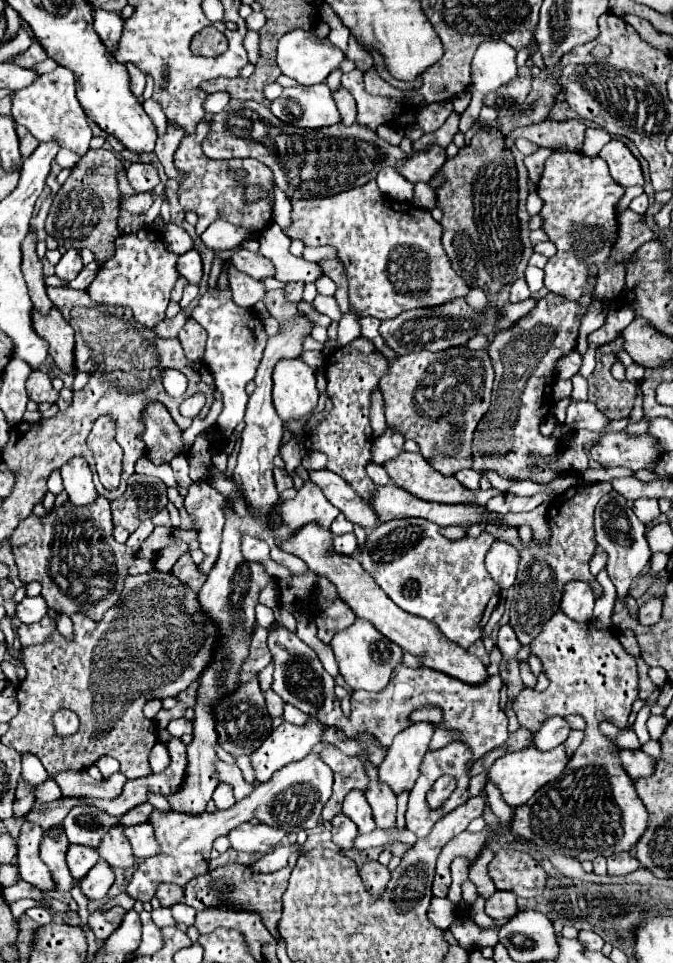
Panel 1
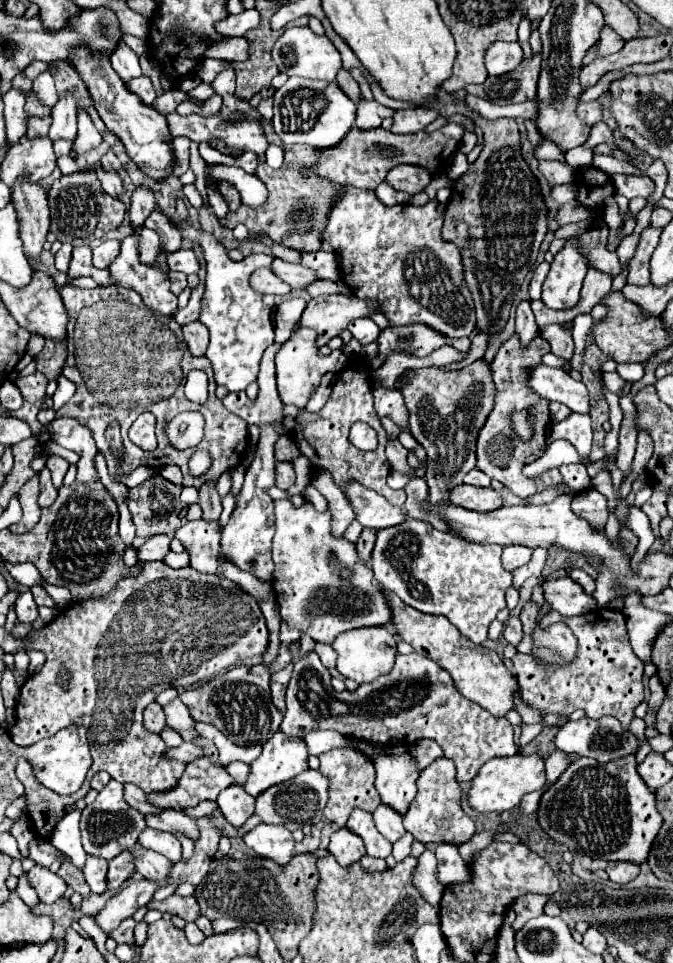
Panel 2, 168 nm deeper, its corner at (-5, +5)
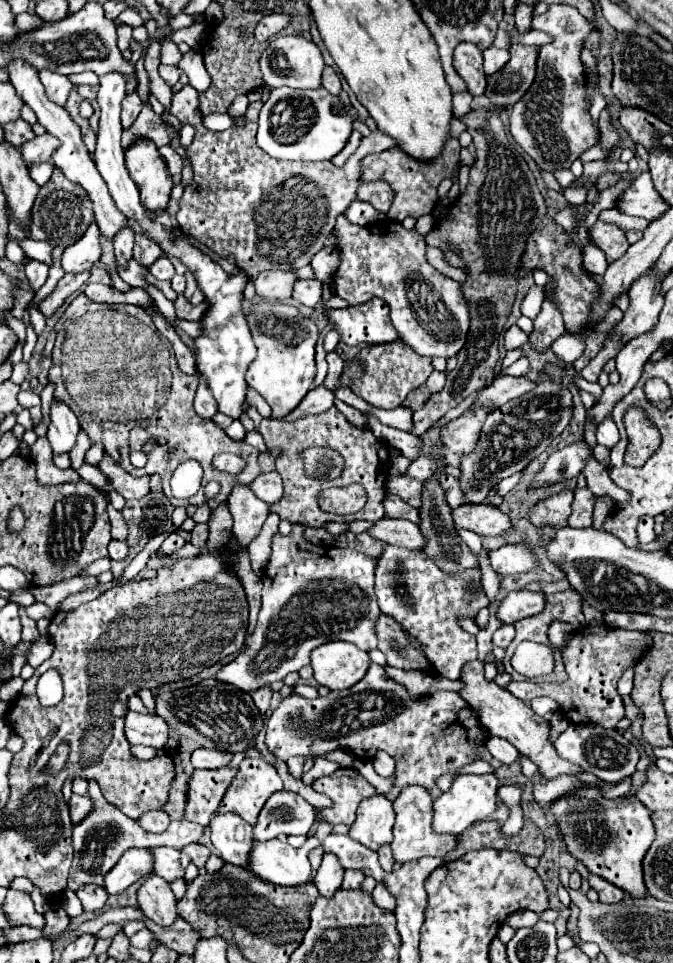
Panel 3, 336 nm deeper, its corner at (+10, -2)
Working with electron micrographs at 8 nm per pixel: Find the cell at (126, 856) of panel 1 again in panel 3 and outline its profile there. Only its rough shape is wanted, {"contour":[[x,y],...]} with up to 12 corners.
{"contour":[[154,873],[138,891],[138,905],[162,927],[178,917],[170,885]]}

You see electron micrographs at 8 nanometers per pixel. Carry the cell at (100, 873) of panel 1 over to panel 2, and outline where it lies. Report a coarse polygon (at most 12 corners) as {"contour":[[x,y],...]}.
{"contour":[[121,852],[109,862],[107,886],[111,890],[135,872],[131,854]]}

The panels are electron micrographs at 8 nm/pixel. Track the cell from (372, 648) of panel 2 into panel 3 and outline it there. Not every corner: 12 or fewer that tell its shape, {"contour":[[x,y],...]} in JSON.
{"contour":[[330,641],[310,655],[314,679],[350,689],[368,671],[366,651]]}

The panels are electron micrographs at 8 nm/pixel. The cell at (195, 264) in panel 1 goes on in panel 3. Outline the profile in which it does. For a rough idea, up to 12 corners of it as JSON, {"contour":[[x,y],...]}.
{"contour":[[160,257],[148,267],[160,281],[172,279],[174,267],[168,257]]}

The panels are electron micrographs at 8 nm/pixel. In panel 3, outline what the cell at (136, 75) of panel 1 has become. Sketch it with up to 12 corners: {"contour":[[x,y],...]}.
{"contour":[[138,93],[122,101],[122,127],[128,129],[142,111]]}

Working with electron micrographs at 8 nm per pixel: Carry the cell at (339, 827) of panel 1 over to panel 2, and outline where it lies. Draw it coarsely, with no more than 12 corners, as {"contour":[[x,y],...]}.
{"contour":[[345,826],[333,832],[329,852],[341,866],[365,856],[363,840]]}

